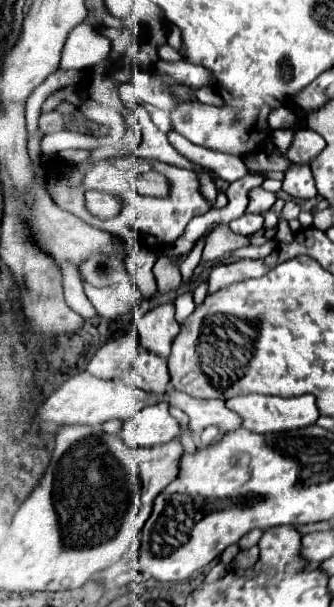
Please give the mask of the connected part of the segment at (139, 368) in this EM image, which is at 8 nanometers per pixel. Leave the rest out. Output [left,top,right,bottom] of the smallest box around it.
[125,348,169,392]

